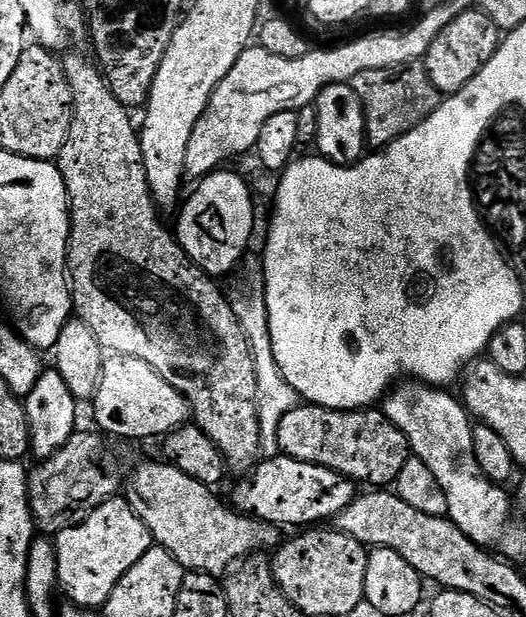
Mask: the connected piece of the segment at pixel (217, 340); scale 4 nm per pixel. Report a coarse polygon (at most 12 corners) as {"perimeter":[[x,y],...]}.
{"perimeter":[[82,56],[57,158],[77,319],[259,463],[256,366]]}

